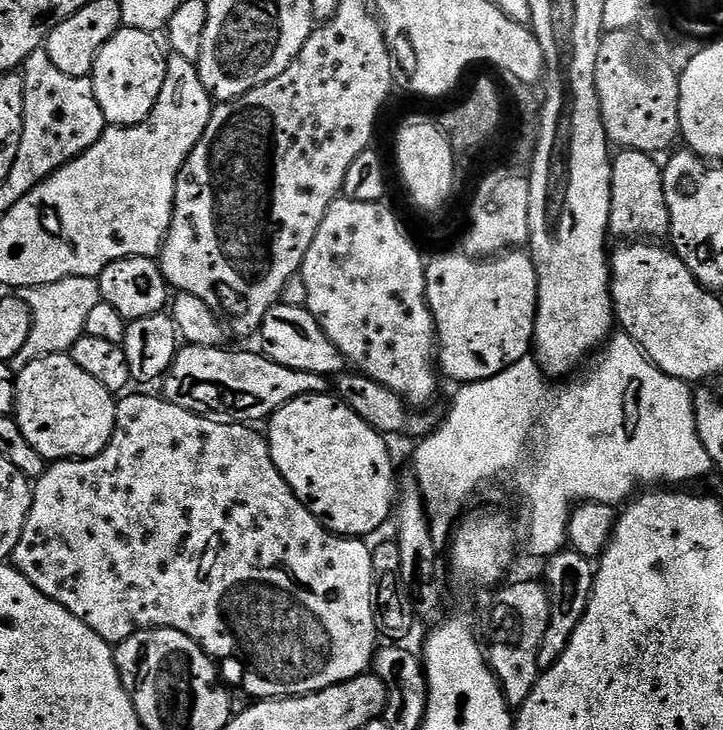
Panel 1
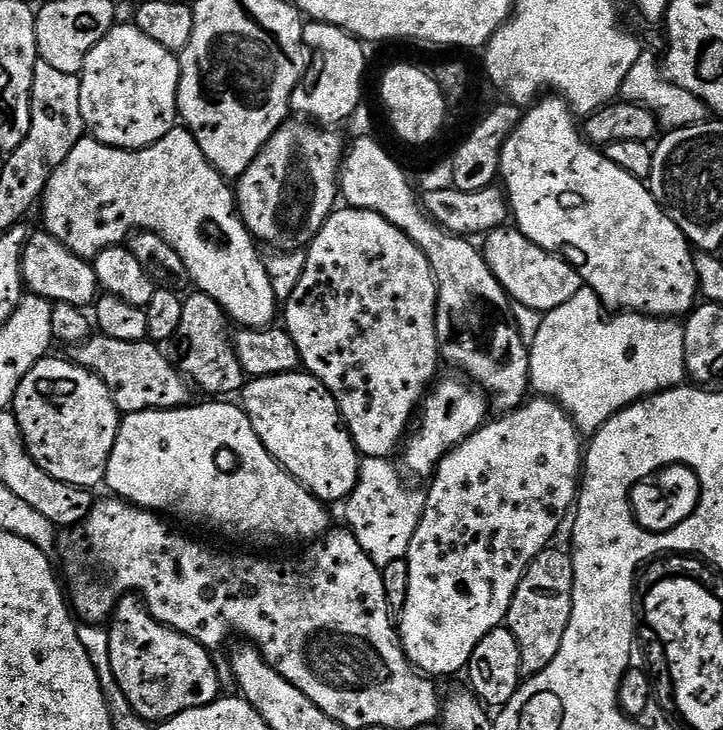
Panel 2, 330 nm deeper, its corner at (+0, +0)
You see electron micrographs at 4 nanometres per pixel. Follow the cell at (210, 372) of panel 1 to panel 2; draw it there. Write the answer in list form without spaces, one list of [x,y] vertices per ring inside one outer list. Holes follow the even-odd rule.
[[[94,334],[83,344],[71,349],[75,363],[89,368],[108,387],[112,400],[121,413],[141,412],[151,408],[183,408],[189,403],[190,384],[179,367],[159,352],[152,342],[118,342],[103,334]]]

